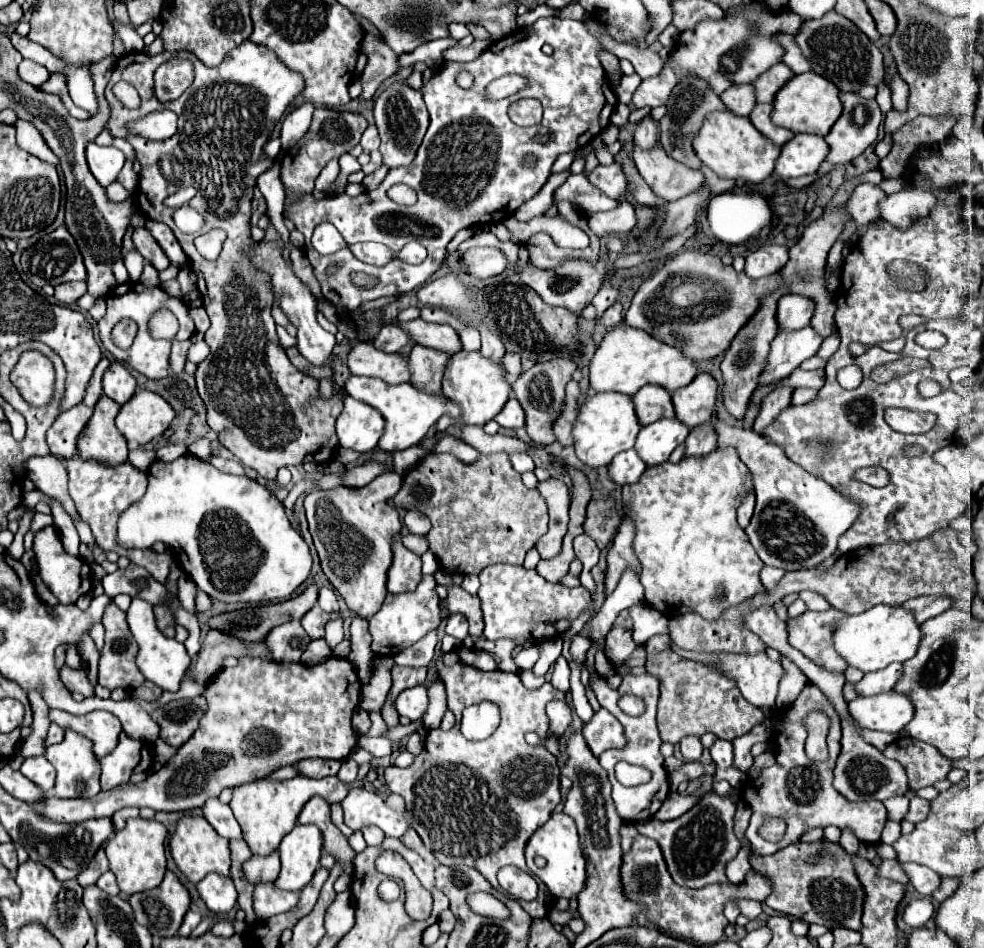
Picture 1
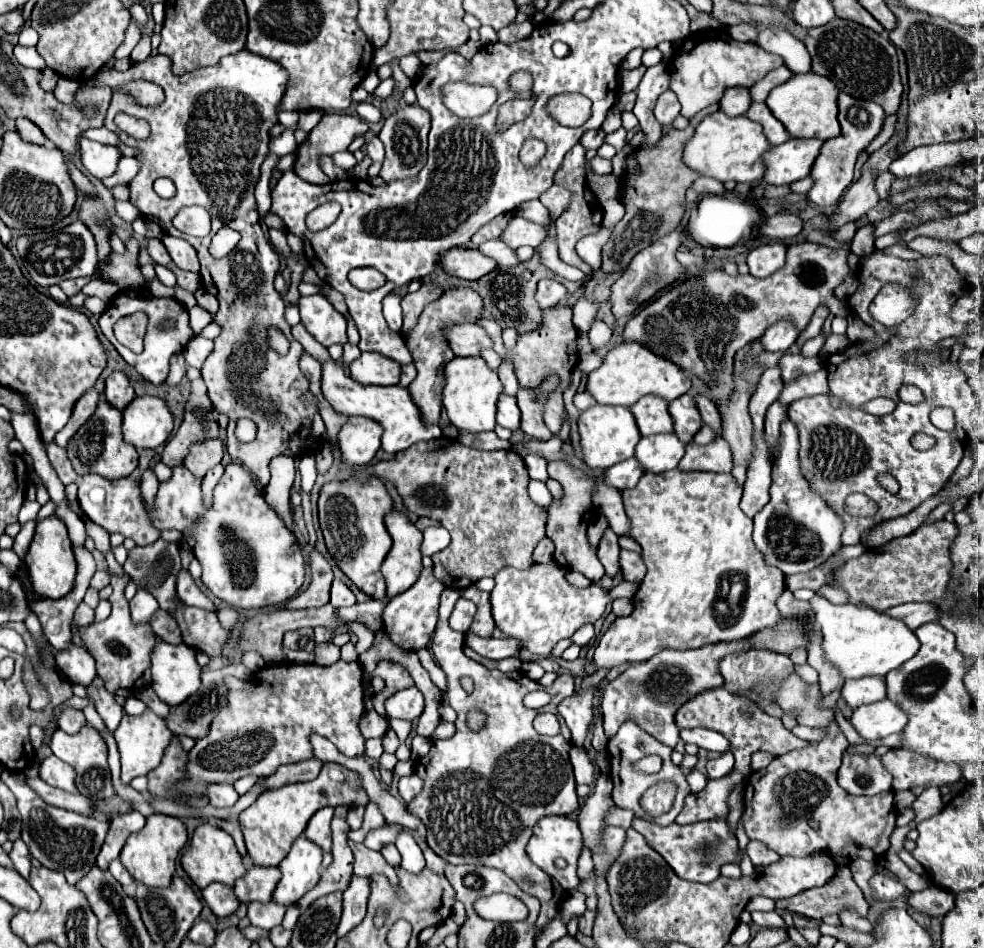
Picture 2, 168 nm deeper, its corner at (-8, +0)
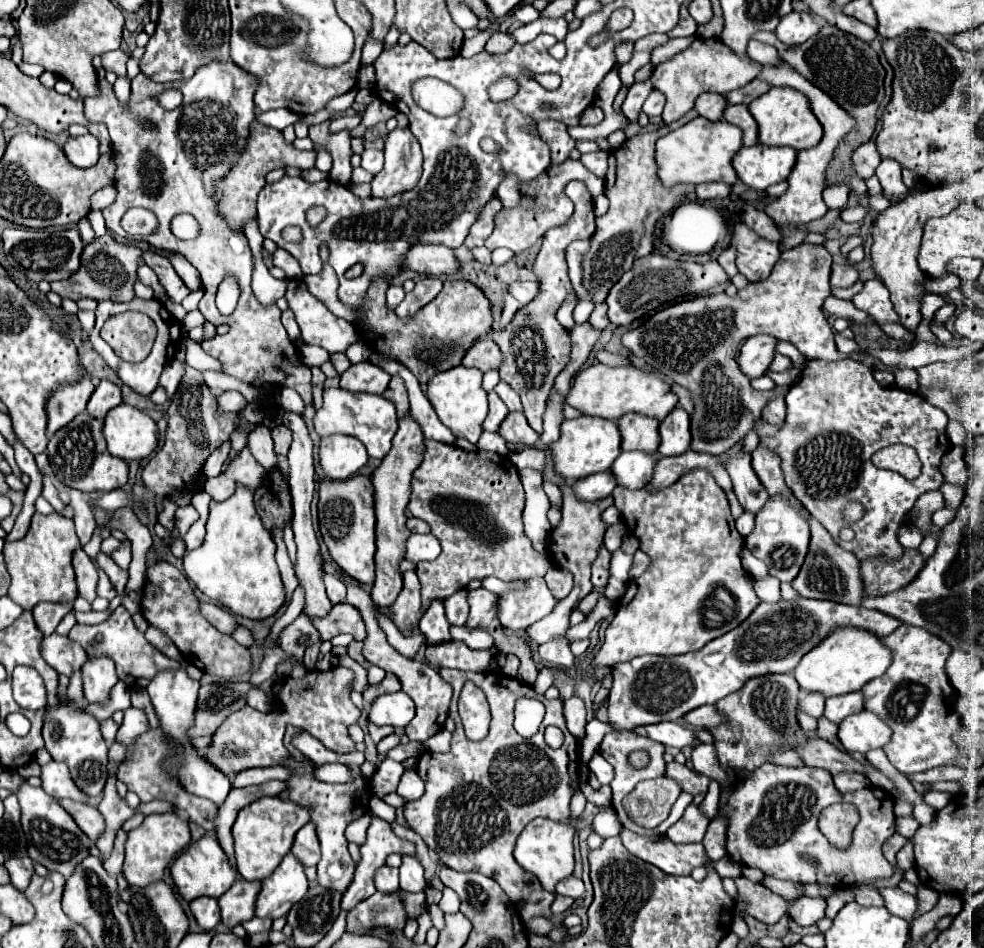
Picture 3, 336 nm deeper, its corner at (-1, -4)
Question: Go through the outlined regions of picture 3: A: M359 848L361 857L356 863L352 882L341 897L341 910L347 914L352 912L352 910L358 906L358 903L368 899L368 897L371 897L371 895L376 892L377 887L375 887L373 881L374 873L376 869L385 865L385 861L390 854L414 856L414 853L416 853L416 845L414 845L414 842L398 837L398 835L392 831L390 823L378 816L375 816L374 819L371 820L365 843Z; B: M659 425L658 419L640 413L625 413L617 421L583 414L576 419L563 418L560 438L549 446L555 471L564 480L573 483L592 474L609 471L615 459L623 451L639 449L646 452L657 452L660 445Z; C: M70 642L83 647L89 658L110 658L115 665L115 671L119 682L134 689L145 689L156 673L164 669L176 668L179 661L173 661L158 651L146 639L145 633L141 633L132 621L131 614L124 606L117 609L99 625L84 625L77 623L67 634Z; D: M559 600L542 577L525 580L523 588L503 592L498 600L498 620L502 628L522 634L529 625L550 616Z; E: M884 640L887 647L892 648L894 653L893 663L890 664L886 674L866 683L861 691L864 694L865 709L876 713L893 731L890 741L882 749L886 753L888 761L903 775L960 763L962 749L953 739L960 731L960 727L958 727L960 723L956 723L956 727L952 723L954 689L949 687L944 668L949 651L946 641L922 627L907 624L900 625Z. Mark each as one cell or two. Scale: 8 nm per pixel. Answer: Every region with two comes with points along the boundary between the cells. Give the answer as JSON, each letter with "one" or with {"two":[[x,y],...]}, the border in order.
{"A":"one","B":{"two":[[617,421],[621,436],[623,450]]},"C":"one","D":"one","E":"one"}

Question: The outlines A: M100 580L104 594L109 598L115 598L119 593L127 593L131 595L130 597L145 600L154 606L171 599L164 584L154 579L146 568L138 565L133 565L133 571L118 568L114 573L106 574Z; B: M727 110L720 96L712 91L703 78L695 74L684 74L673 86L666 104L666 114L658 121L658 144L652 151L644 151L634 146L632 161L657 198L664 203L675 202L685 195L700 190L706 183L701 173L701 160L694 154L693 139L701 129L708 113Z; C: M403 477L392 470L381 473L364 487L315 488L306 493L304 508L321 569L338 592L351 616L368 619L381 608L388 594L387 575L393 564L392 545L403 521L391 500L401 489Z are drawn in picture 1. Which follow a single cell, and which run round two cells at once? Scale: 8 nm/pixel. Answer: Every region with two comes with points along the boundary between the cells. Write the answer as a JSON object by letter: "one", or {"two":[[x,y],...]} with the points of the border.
{"A":"one","B":{"two":[[659,143],[670,157],[699,170]]},"C":"one"}

